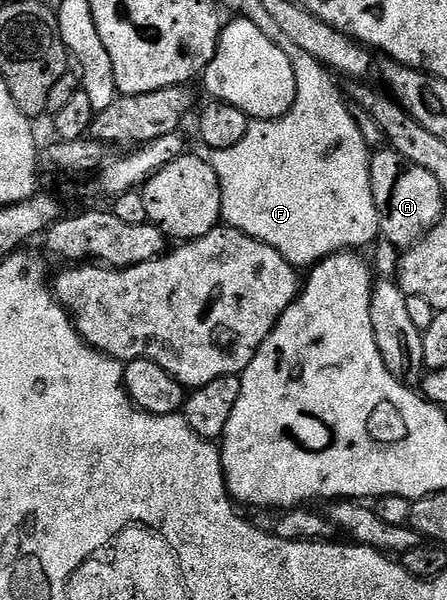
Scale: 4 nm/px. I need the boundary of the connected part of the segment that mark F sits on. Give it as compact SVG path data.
M306 56L292 57L293 72L297 75L299 83L295 93L295 103L291 105L291 111L280 118L269 118L266 120L252 121L249 132L245 132L245 137L238 144L233 144L233 148L224 150L212 150L209 154L211 167L217 172L219 183L221 184L221 196L223 197L223 216L222 221L226 225L237 228L245 232L245 236L253 236L253 240L261 240L269 244L293 267L310 268L322 262L325 258L330 258L332 254L344 252L355 252L358 246L367 246L374 238L380 237L379 233L379 213L377 204L373 200L373 188L371 187L371 156L372 151L368 149L365 137L361 134L357 121L350 115L348 99L342 89L335 87L336 79L332 71L316 61L315 58Z

